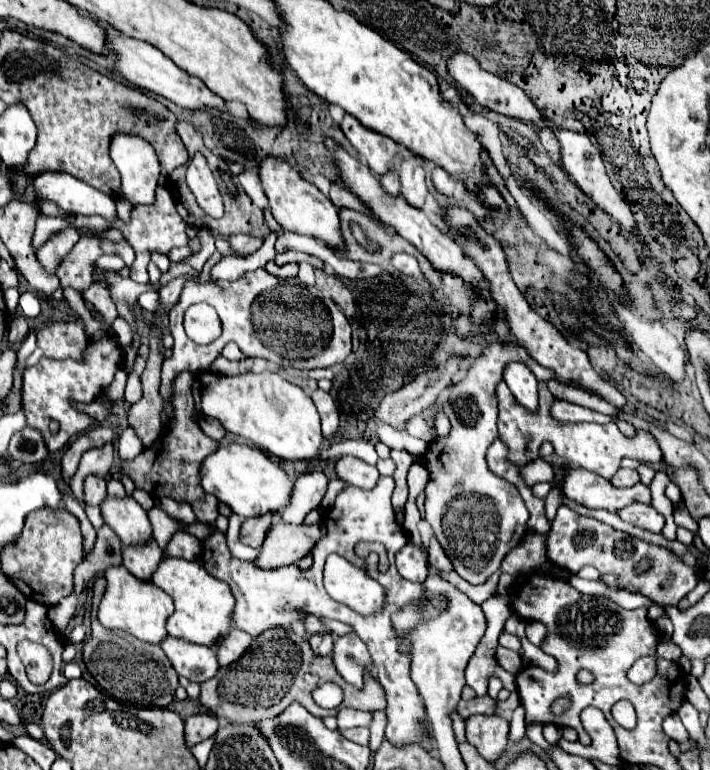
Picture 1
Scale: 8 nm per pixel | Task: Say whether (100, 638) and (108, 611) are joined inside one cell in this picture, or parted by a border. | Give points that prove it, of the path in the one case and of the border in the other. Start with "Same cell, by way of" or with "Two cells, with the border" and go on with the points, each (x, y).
Two cells, with the border (104, 577), (107, 580), (107, 588), (99, 605), (99, 621), (107, 629), (123, 630), (129, 633), (130, 636), (136, 637), (139, 641), (160, 644)

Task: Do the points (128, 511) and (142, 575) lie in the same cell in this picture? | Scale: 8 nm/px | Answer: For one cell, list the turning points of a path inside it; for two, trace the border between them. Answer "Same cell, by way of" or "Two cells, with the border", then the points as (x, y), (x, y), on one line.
Two cells, with the border (124, 546), (144, 545), (147, 544), (153, 538)

